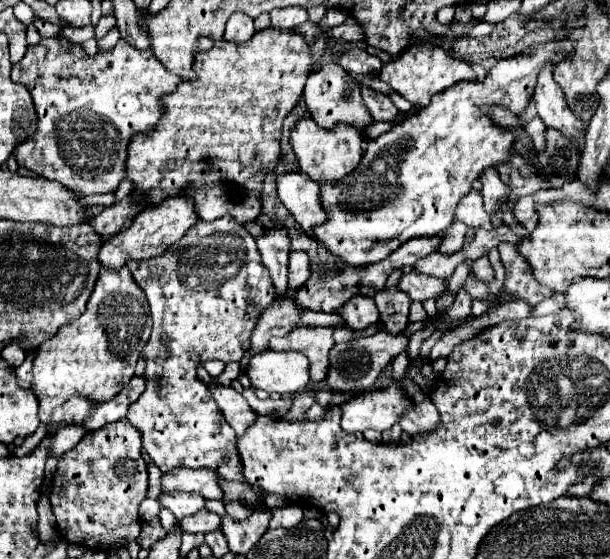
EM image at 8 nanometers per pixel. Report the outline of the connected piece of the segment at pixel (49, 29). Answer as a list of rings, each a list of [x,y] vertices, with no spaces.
[[[34,18],[34,26],[36,26],[38,32],[42,34],[42,38],[44,38],[44,36],[60,36],[60,32],[62,32],[62,26],[50,24],[50,22],[42,22],[40,18]]]

